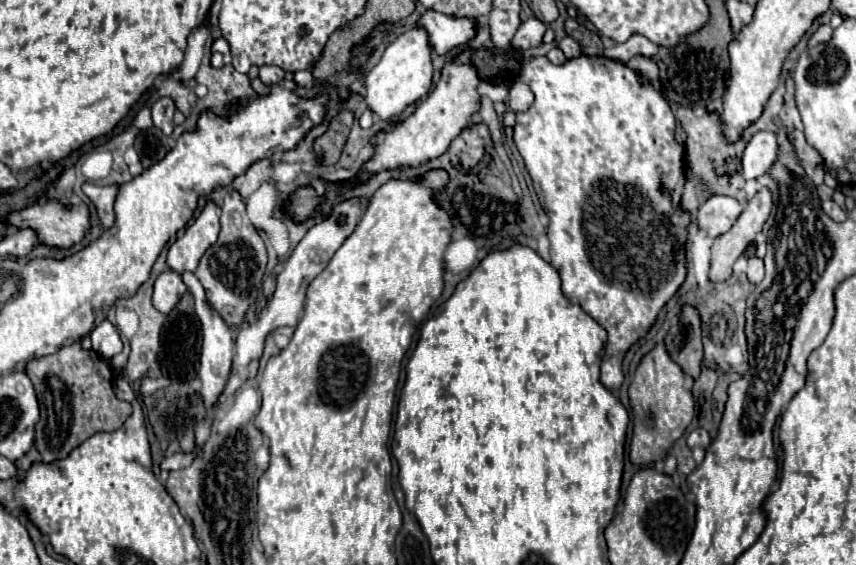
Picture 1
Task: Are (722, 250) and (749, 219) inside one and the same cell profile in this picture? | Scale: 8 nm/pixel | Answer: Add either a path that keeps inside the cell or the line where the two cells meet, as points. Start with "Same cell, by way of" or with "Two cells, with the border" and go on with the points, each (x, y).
Same cell, by way of (739, 236)

